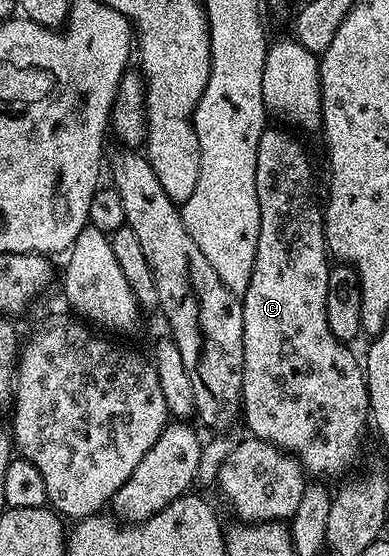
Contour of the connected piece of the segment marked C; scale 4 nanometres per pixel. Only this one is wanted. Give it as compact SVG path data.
M272 127L264 128L261 139L259 140L259 146L257 147L257 207L259 208L259 234L257 235L257 255L253 259L253 275L249 279L249 287L241 294L241 300L243 303L243 350L245 351L245 359L243 360L243 403L241 406L241 417L251 430L249 430L250 436L260 437L263 441L268 441L270 445L276 445L278 449L286 449L291 456L296 457L299 460L299 464L303 466L304 470L312 478L315 479L327 479L323 477L335 477L338 473L343 473L355 460L359 457L359 448L363 445L363 432L366 431L367 425L369 429L369 414L371 411L371 397L367 393L367 374L364 366L355 358L355 353L344 342L339 341L334 335L333 331L329 331L329 319L325 315L325 299L327 298L327 288L329 287L329 275L331 269L327 261L329 262L329 250L327 248L327 236L323 230L323 209L321 208L321 201L315 198L315 173L311 170L311 157L307 154L307 149L298 141L294 132L288 131L283 127L275 127L279 129L271 129Z

